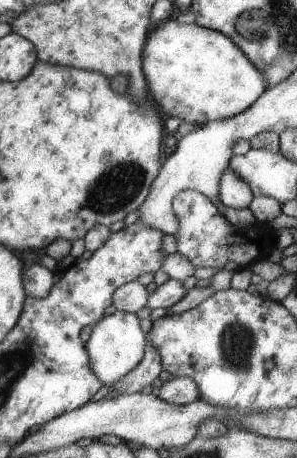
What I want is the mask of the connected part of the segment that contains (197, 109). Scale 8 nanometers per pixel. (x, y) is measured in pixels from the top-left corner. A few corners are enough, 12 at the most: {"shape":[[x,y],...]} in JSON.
{"shape":[[159,23],[141,71],[157,110],[194,126],[266,89],[219,31]]}

